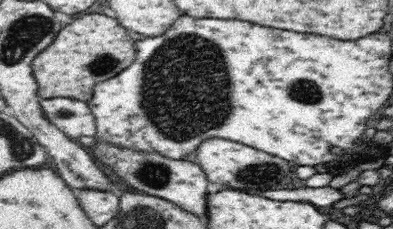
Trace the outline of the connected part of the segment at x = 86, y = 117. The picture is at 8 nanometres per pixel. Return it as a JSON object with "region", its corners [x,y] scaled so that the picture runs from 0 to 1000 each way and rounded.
{"region":[[[178,428],[102,432],[107,502],[163,590],[198,620],[206,594],[242,598],[244,537],[221,445]]]}

